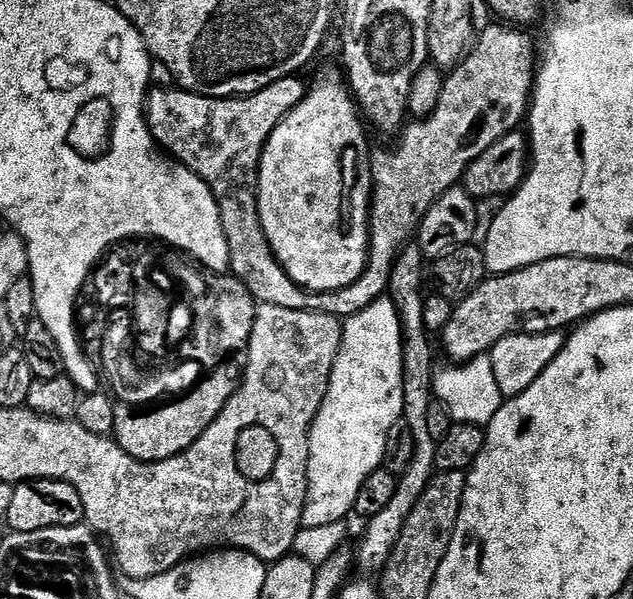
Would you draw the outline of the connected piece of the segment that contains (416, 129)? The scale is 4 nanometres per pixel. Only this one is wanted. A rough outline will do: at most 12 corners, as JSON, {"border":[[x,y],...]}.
{"border":[[485,28],[435,112],[372,152],[370,241],[406,246],[528,118],[536,67]]}

